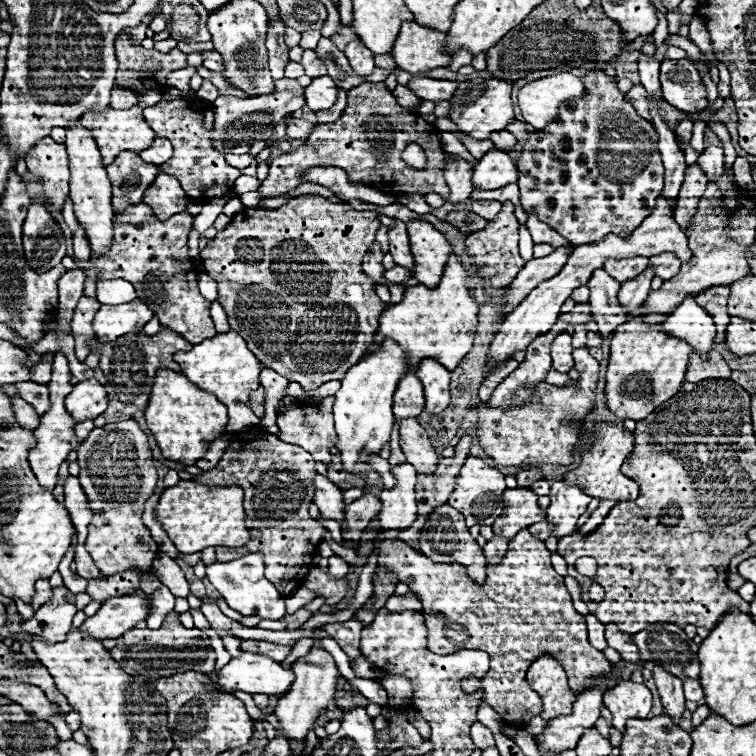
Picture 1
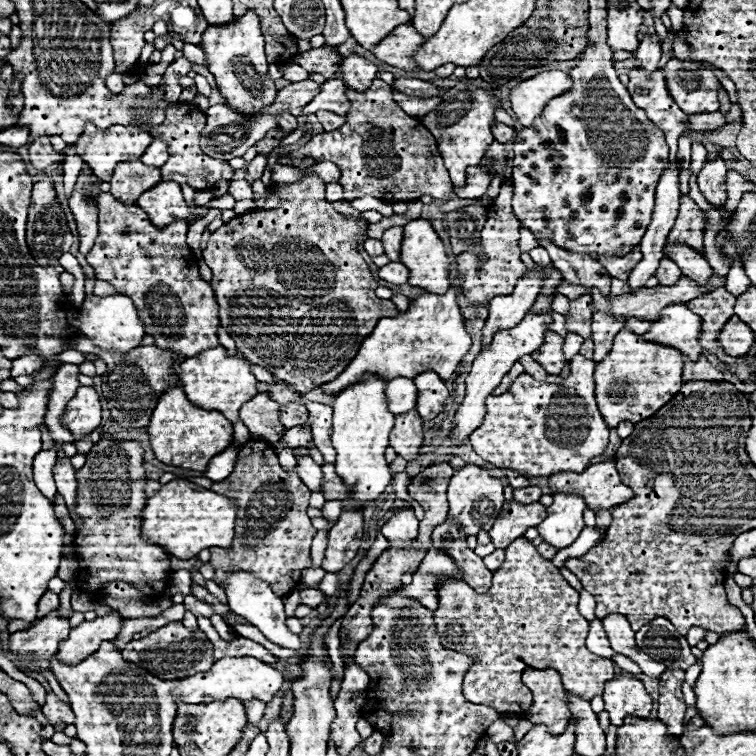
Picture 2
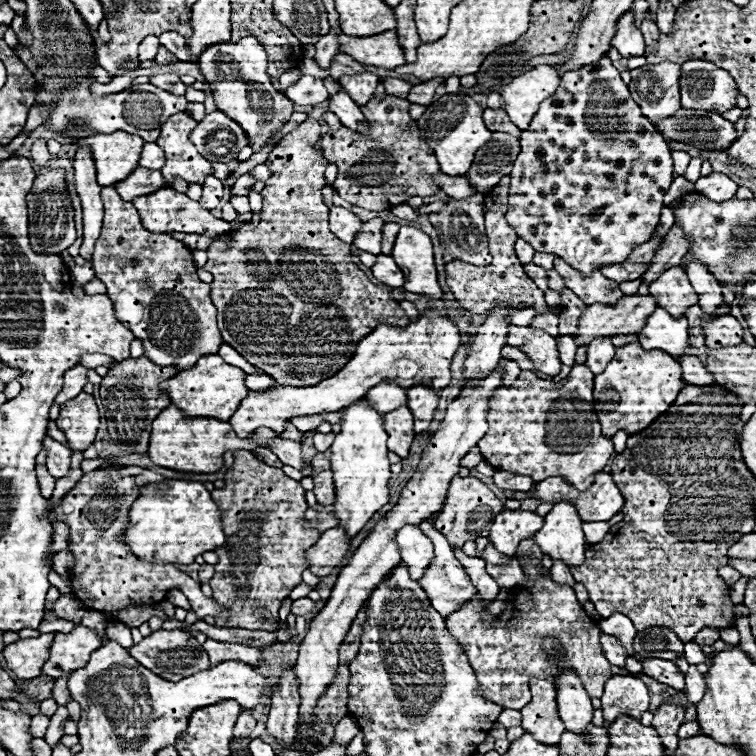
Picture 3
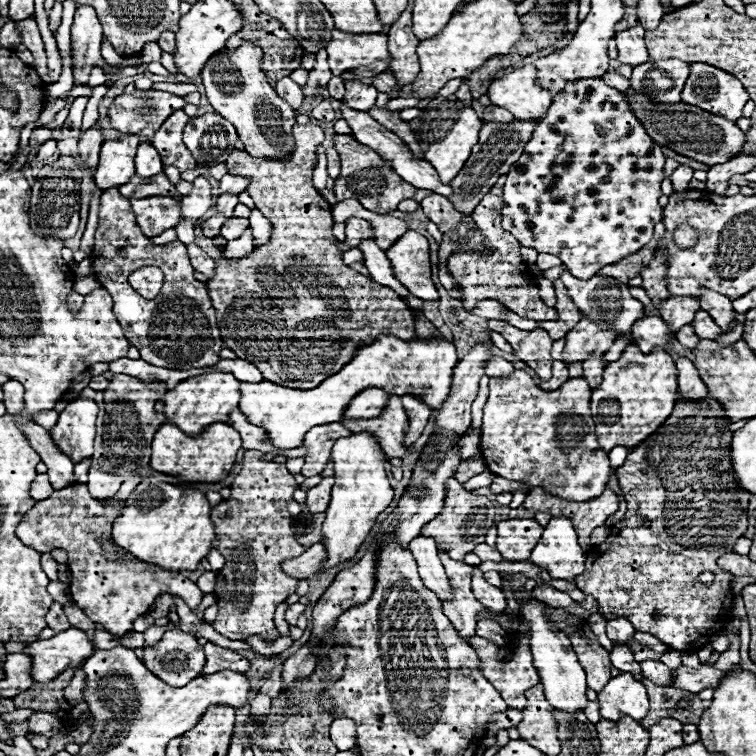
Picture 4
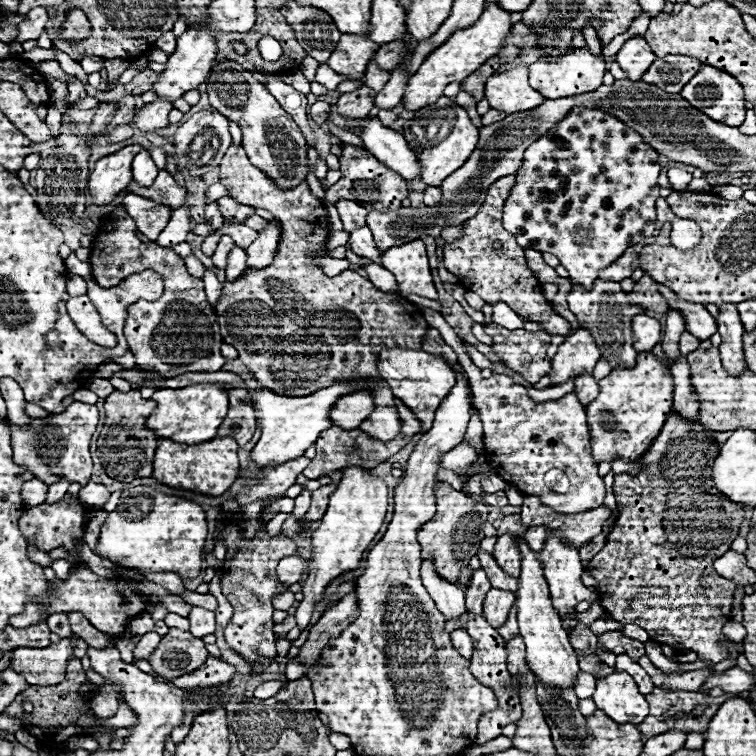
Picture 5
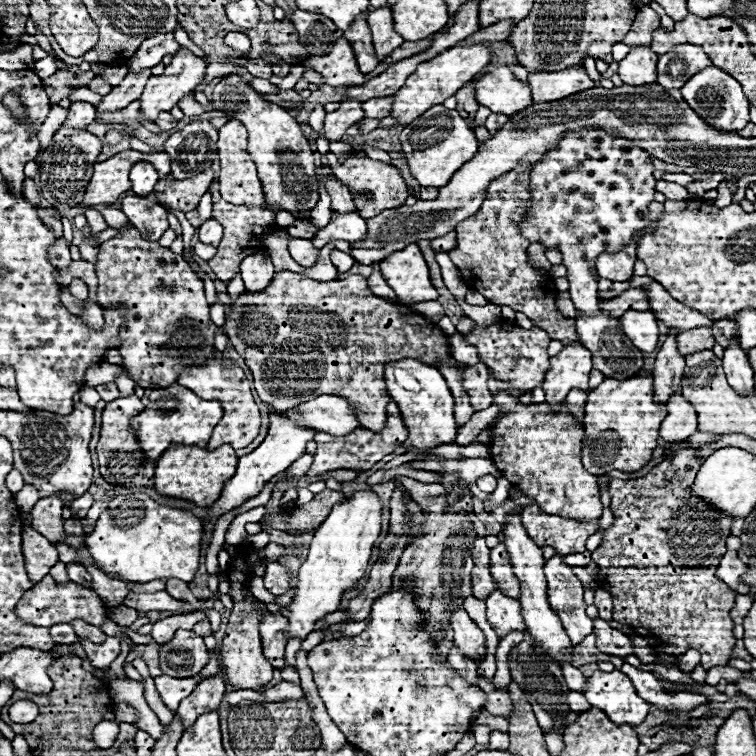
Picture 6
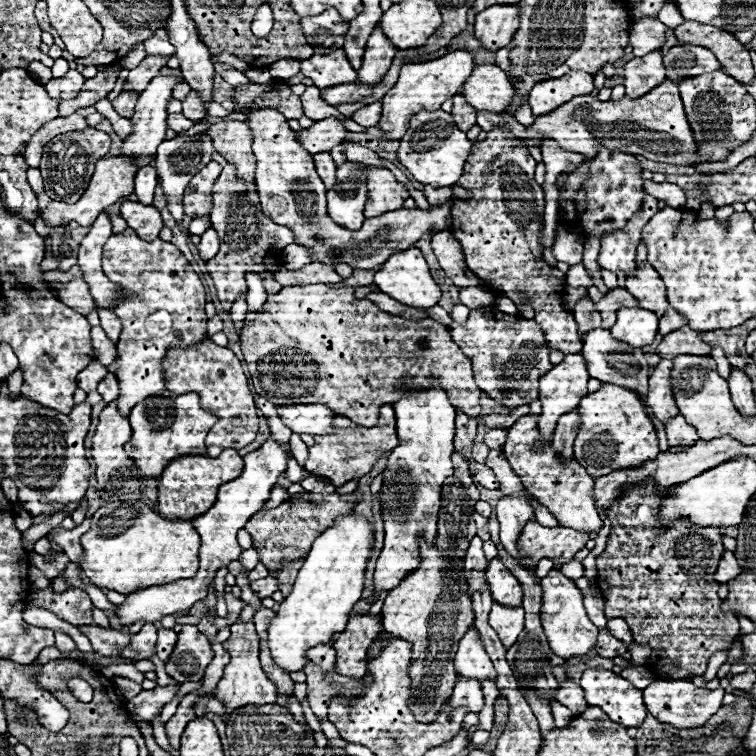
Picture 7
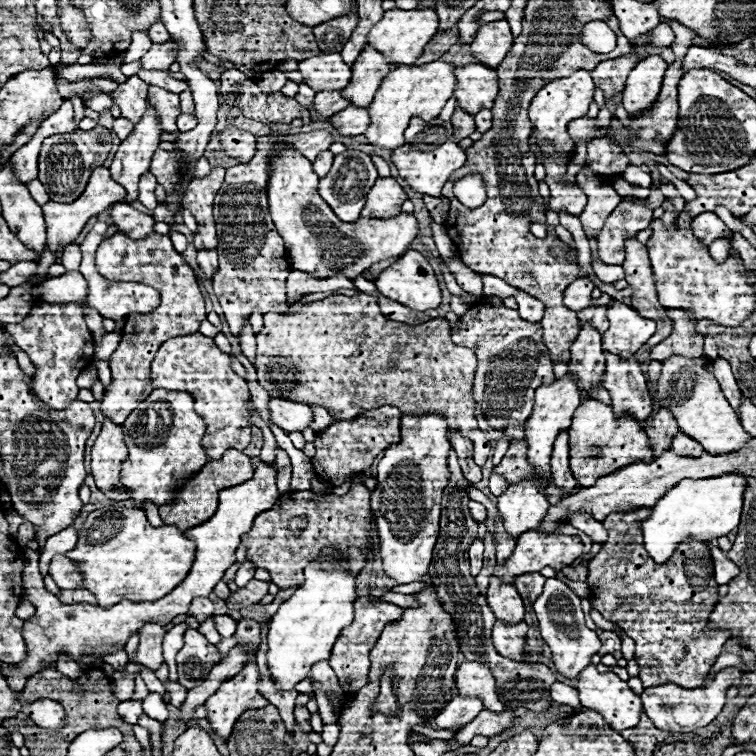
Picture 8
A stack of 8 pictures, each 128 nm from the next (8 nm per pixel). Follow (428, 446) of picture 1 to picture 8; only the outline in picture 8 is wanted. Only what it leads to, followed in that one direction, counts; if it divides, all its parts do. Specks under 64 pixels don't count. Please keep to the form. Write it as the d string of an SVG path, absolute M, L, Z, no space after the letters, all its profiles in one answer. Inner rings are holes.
M224 128L216 134L220 148L224 150L226 156L240 160L240 164L248 164L252 160L252 156L256 154L256 136L240 130L240 128ZM334 294L334 296L328 296L328 298L322 298L322 300L316 300L316 302L290 302L286 300L286 310L284 312L268 312L264 314L264 326L262 330L256 334L256 358L254 358L254 364L256 364L256 374L258 374L258 384L272 396L284 396L286 400L304 400L306 404L314 404L314 406L324 406L330 416L334 420L352 420L356 418L358 414L364 414L366 410L372 410L372 408L380 408L384 404L392 404L396 408L400 408L402 412L440 412L444 416L448 416L448 424L450 424L450 430L460 430L464 432L464 436L468 436L472 442L474 442L474 460L478 466L484 466L486 458L490 456L490 442L488 438L478 430L476 426L476 416L474 416L474 396L472 396L472 378L474 378L474 370L476 370L476 356L472 350L464 348L464 346L458 346L450 340L450 324L446 318L434 318L434 320L428 320L424 324L418 324L418 326L410 326L410 324L404 324L404 322L394 322L394 320L388 320L380 308L378 308L378 300L374 296L368 296L368 294L356 294L356 296L342 296L342 294Z

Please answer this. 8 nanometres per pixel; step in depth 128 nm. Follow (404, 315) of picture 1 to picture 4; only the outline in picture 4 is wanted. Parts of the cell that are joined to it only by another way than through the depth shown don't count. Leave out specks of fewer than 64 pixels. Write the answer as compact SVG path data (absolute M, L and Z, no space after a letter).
M380 334L374 342L358 348L356 356L338 374L330 376L312 390L286 388L268 380L256 384L242 382L240 410L252 424L266 430L268 438L272 440L272 444L278 444L278 448L298 448L308 428L340 420L348 402L364 388L378 386L398 396L414 394L420 396L430 408L440 408L450 392L452 368L456 366L456 362L458 356L454 342L442 336L430 340L400 340L396 336Z

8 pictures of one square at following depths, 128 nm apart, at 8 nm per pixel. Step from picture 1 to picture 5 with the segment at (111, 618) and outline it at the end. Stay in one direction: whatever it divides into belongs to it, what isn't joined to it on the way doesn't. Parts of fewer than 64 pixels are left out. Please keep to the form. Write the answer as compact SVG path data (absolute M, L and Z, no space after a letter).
M66 636L62 638L58 644L50 644L46 648L16 648L12 654L12 662L10 666L16 668L16 672L20 672L28 684L38 684L38 686L52 686L52 684L60 684L64 680L64 670L68 666L68 660L74 656L74 636Z

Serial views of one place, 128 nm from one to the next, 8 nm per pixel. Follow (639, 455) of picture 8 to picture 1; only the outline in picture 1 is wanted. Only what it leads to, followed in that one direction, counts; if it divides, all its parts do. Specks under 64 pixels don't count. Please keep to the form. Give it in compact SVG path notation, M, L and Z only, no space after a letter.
M644 316L624 322L610 342L610 358L606 372L608 408L622 420L644 420L662 402L672 398L684 384L688 358L694 352L690 344L662 330L662 324L646 324Z

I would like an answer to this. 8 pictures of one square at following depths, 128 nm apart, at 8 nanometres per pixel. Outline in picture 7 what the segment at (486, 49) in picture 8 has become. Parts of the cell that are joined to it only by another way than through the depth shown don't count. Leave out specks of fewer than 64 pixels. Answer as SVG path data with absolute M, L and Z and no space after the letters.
M494 4L476 14L474 30L476 38L488 50L500 50L510 44L512 36L520 26L518 4Z

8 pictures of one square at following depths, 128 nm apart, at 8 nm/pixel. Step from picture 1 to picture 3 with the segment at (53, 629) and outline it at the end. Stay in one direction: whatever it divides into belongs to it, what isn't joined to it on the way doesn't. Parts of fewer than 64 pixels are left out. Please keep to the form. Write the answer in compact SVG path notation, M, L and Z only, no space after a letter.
M56 632L40 634L38 638L24 638L14 644L8 644L4 648L4 658L8 662L8 668L20 678L20 680L32 680L40 676L40 670L44 662L50 656L50 646Z

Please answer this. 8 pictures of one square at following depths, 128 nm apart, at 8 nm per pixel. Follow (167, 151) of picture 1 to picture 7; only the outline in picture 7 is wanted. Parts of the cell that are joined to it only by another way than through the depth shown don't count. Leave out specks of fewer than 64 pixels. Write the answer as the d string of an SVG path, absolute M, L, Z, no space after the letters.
M142 166L142 168L136 172L136 196L138 196L138 202L142 202L142 204L152 204L156 184L158 184L156 168L152 168L152 166Z

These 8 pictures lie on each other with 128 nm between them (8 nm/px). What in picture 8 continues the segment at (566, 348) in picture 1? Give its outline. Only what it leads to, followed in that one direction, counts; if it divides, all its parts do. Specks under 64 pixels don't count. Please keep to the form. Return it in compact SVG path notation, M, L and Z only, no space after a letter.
M484 298L472 304L452 332L452 340L478 356L474 400L482 406L492 428L502 430L508 424L524 422L534 408L534 390L554 380L552 360L550 354L546 354L548 348L542 342L540 324L522 320L516 310L506 308L498 298Z

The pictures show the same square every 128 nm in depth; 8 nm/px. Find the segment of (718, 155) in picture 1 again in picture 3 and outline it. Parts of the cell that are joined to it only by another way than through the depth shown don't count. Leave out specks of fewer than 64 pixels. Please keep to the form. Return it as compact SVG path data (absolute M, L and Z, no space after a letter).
M720 172L700 176L694 186L696 186L696 192L700 192L702 196L708 196L710 200L716 200L716 202L734 198L734 194L738 190L738 186L726 174L720 174Z

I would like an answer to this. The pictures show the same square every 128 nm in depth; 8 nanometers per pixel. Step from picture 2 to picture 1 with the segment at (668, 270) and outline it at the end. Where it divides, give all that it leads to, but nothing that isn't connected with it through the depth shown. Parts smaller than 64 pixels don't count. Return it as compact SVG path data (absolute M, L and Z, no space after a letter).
M664 252L664 254L658 254L658 256L650 256L648 258L650 262L650 268L656 276L660 276L662 280L670 280L672 274L676 274L680 270L680 258L676 258L674 254L670 252Z

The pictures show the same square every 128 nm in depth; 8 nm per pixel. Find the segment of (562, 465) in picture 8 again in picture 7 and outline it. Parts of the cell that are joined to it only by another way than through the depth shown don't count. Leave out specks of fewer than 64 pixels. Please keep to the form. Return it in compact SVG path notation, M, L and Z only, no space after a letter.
M572 410L564 416L560 416L558 426L554 430L554 448L560 452L560 458L570 460L572 458L572 446L580 430L580 414L578 410Z

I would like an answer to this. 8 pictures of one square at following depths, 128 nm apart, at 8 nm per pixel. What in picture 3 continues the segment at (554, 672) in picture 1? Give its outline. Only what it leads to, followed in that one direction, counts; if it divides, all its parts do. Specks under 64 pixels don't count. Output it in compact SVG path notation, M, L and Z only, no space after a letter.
M544 678L530 680L532 700L520 710L522 728L532 732L536 740L544 744L558 744L562 732L566 730L556 708L556 684Z

